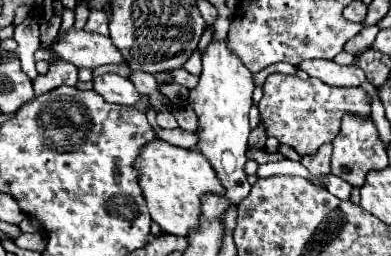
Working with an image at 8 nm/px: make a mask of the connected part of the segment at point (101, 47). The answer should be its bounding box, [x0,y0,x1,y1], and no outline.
[50,27,124,69]

